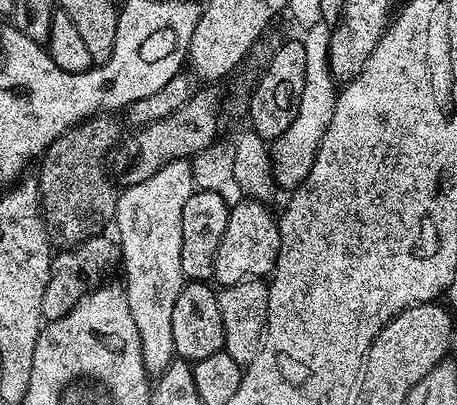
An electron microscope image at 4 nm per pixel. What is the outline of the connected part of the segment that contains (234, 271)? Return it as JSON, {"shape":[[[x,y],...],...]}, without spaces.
{"shape":[[[244,200],[228,209],[225,236],[221,236],[211,269],[214,281],[219,281],[220,287],[232,286],[246,278],[266,279],[275,269],[279,255],[279,224],[276,215],[271,215],[271,208],[262,202]]]}

